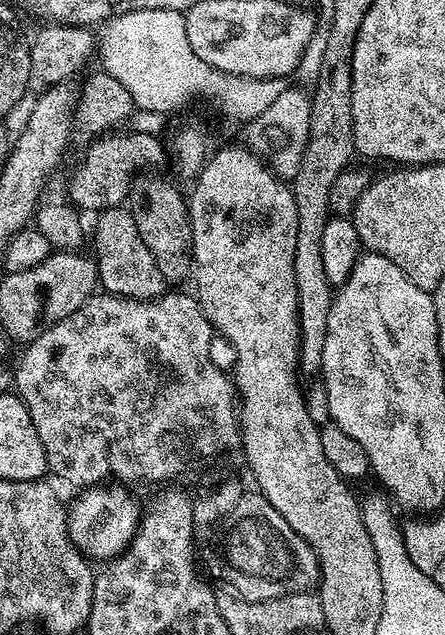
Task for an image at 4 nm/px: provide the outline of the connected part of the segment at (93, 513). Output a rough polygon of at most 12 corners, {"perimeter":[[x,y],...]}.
{"perimeter":[[131,490],[79,492],[68,535],[89,560],[127,549],[142,503]]}

